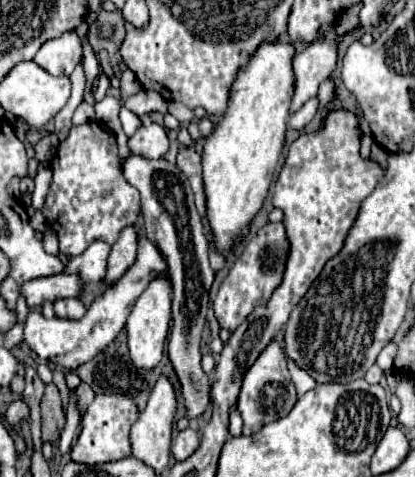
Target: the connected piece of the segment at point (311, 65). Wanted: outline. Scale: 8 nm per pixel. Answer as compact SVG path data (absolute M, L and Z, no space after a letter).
M313 41L305 51L297 53L293 59L295 71L295 95L291 103L291 113L301 109L305 101L317 95L317 87L335 71L337 67L339 41Z

